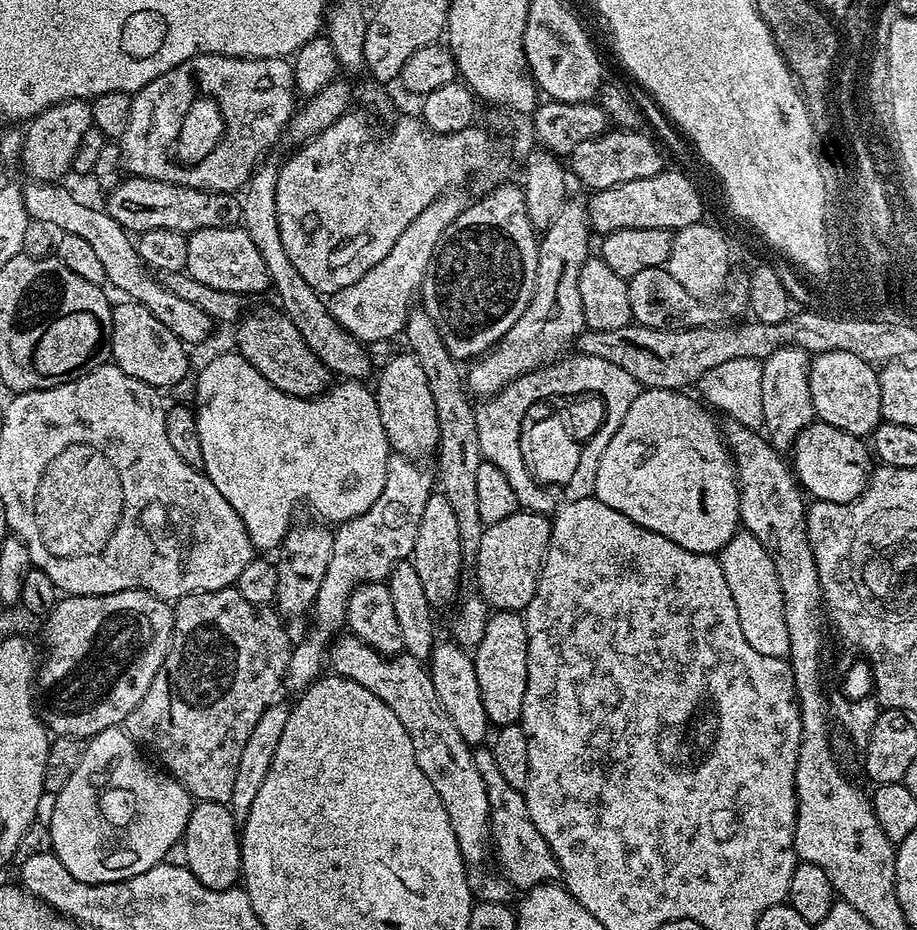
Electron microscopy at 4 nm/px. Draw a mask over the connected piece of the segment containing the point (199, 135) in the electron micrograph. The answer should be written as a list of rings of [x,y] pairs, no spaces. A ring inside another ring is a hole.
[[[208,54],[195,56],[154,78],[154,82],[146,85],[141,92],[132,96],[130,106],[130,122],[123,136],[119,137],[120,158],[125,173],[133,176],[154,178],[158,182],[170,182],[178,186],[186,186],[194,190],[210,190],[211,192],[239,193],[240,187],[248,180],[244,192],[240,196],[240,218],[246,234],[254,246],[258,246],[258,254],[262,254],[262,262],[268,267],[268,279],[271,287],[280,295],[279,307],[285,316],[298,326],[298,334],[306,338],[306,346],[314,350],[314,354],[328,367],[329,373],[357,382],[365,379],[364,375],[372,368],[372,360],[368,357],[369,349],[348,333],[330,314],[325,297],[316,292],[294,270],[294,262],[286,254],[286,246],[282,246],[282,230],[278,230],[278,210],[276,209],[276,183],[278,168],[274,163],[264,164],[252,176],[256,163],[264,154],[285,135],[292,114],[298,107],[296,91],[296,75],[292,64],[283,56],[278,58],[242,58],[241,56],[219,56]]]

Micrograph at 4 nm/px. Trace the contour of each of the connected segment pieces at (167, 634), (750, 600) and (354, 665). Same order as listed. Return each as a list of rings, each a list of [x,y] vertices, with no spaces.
[[[126,590],[118,594],[106,594],[105,596],[69,596],[57,600],[54,610],[48,613],[44,624],[44,648],[48,651],[48,657],[43,657],[39,665],[34,681],[35,696],[34,703],[38,709],[40,721],[53,737],[75,736],[77,738],[91,738],[107,728],[114,728],[123,725],[124,719],[132,713],[146,698],[146,690],[150,690],[150,682],[154,682],[154,674],[162,666],[162,662],[168,656],[168,646],[172,643],[172,614],[174,608],[167,600],[162,600],[158,596],[153,596],[150,592],[139,590]]]
[[[740,530],[719,552],[718,559],[726,586],[730,586],[730,594],[738,610],[738,623],[742,625],[746,642],[762,654],[787,657],[790,634],[786,631],[786,614],[782,610],[782,586],[778,584],[778,570],[774,570],[774,562],[770,562],[766,546],[762,546],[754,534]]]
[[[340,634],[333,639],[327,653],[327,663],[330,665],[331,671],[337,676],[345,676],[348,680],[358,682],[358,686],[366,686],[366,690],[370,690],[370,694],[374,694],[378,698],[382,698],[382,702],[386,702],[386,706],[390,706],[390,710],[394,710],[394,715],[397,716],[398,722],[402,722],[402,726],[406,729],[406,734],[410,734],[410,742],[414,746],[414,758],[418,762],[418,766],[422,766],[422,774],[426,774],[426,778],[430,778],[430,786],[434,786],[434,790],[438,790],[438,798],[442,798],[442,806],[446,806],[446,814],[450,814],[450,826],[454,826],[454,838],[458,838],[458,850],[464,859],[464,867],[468,870],[468,885],[472,891],[473,897],[477,901],[485,900],[486,902],[505,903],[509,898],[510,885],[503,875],[497,874],[495,871],[488,872],[488,864],[490,868],[490,861],[493,859],[494,853],[492,851],[492,823],[490,822],[490,802],[486,798],[486,782],[482,782],[482,774],[478,774],[478,766],[472,757],[473,749],[462,738],[462,734],[458,734],[458,729],[454,727],[454,722],[450,722],[446,710],[442,706],[442,702],[438,702],[438,694],[434,690],[434,682],[432,676],[428,672],[427,667],[421,661],[415,660],[412,656],[407,654],[397,654],[394,656],[382,656],[375,652],[370,646],[366,646],[366,642],[362,642],[357,636],[351,634]]]

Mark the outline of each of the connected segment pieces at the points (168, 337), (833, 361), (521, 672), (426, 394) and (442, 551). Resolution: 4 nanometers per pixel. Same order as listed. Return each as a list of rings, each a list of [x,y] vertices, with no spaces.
[[[125,299],[123,303],[117,303],[112,310],[111,359],[114,361],[116,367],[121,368],[126,374],[130,374],[130,378],[138,378],[157,390],[172,389],[174,382],[182,382],[182,378],[189,375],[189,349],[186,347],[184,341],[179,340],[174,334],[170,334],[170,330],[166,330],[166,326],[162,326],[162,322],[158,322],[158,318],[154,318],[154,314],[150,314],[150,310],[146,310],[146,306],[142,306],[136,303],[136,301],[129,299]]]
[[[842,350],[833,352],[817,352],[811,357],[808,366],[808,381],[810,382],[810,398],[815,419],[822,424],[838,426],[838,430],[846,430],[861,438],[871,437],[872,431],[882,423],[882,394],[880,393],[880,378],[877,369],[867,364],[858,354],[850,354]]]
[[[496,610],[486,622],[482,642],[478,642],[472,656],[474,674],[478,674],[478,690],[482,694],[482,707],[486,709],[489,725],[497,729],[515,724],[522,714],[522,701],[526,699],[526,622],[520,612]]]
[[[407,350],[401,352],[401,356],[392,356],[385,362],[374,383],[378,414],[382,414],[382,426],[393,453],[413,458],[431,457],[438,442],[438,410],[434,406],[434,394],[430,394],[426,374],[422,366],[418,366],[416,357]]]
[[[433,494],[426,498],[422,522],[418,525],[418,538],[414,538],[410,559],[414,570],[418,570],[418,578],[422,581],[422,590],[426,590],[429,604],[448,604],[461,595],[460,571],[464,568],[466,557],[462,550],[462,538],[458,534],[458,517],[445,496]]]

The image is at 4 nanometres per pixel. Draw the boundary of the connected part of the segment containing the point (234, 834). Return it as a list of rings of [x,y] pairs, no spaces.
[[[201,800],[193,803],[192,813],[186,822],[183,842],[187,851],[188,869],[210,890],[237,887],[240,874],[240,828],[231,808],[218,802]]]

